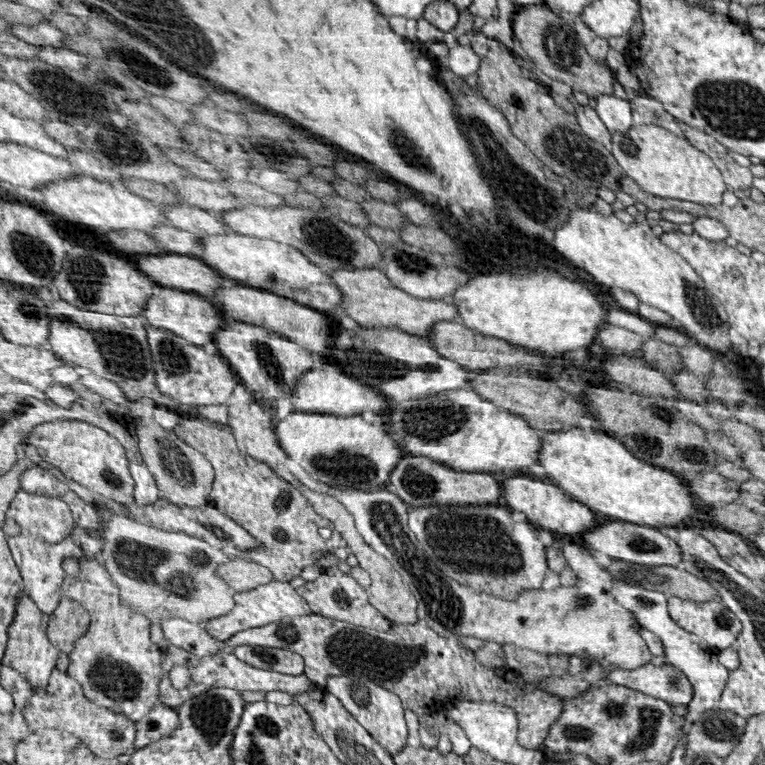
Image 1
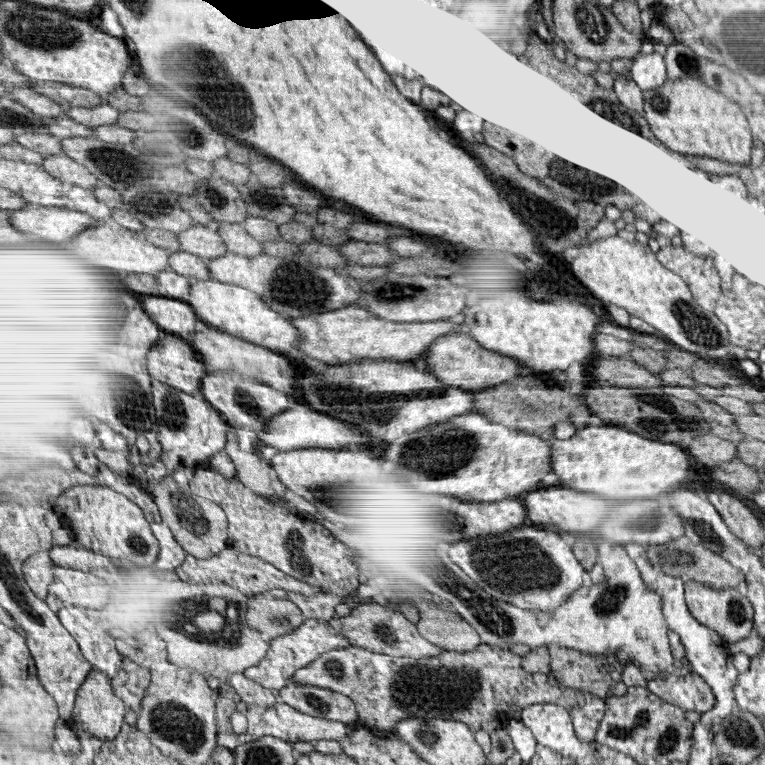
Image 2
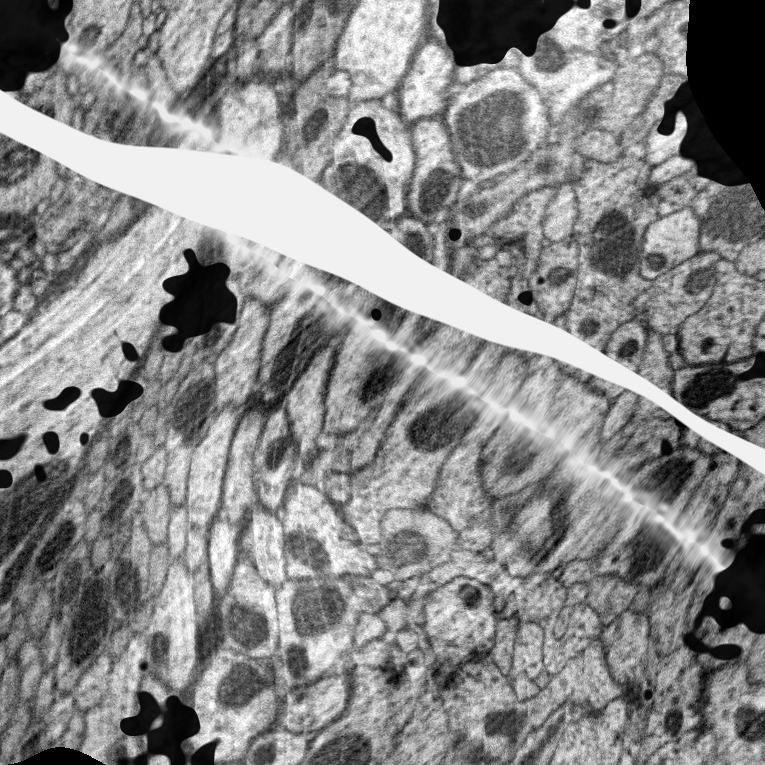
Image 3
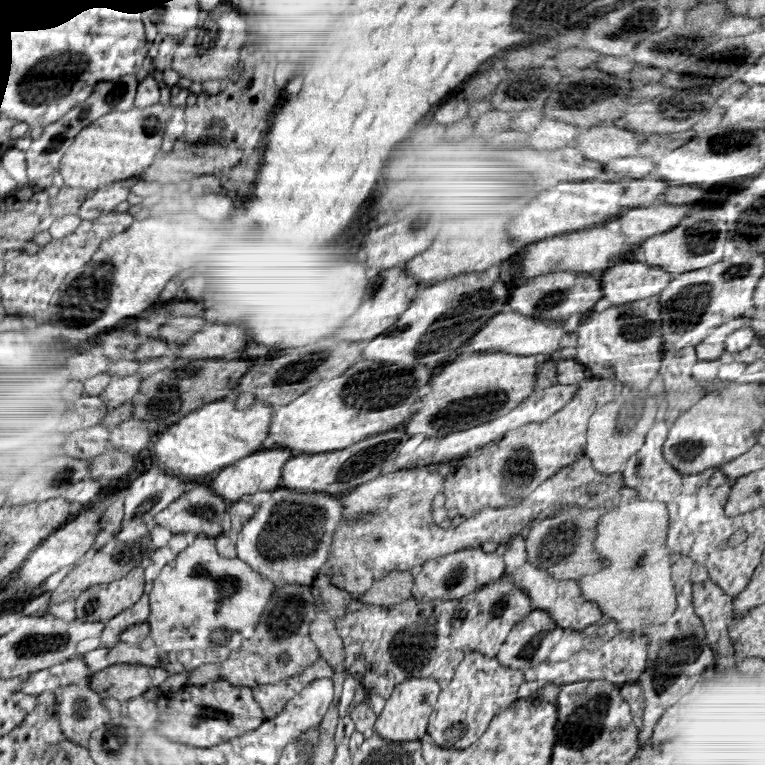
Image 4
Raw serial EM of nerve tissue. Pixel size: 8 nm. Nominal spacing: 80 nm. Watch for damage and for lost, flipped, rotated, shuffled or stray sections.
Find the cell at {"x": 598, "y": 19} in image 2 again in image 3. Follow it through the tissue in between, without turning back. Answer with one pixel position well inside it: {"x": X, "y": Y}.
{"x": 17, "y": 179}

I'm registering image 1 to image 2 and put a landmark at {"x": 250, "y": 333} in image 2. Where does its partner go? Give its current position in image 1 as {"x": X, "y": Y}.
{"x": 270, "y": 283}

